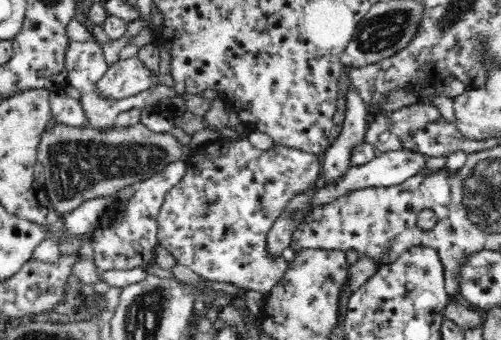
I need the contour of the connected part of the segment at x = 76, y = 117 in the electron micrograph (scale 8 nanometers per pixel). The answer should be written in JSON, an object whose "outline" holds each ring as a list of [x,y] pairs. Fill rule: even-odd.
{"outline":[[[64,87],[52,90],[49,97],[53,122],[62,123],[65,126],[85,127],[87,119],[82,105],[78,99],[68,96]]]}

